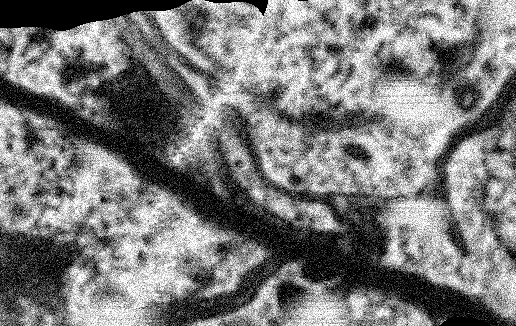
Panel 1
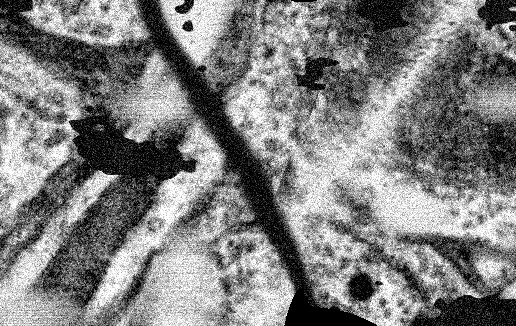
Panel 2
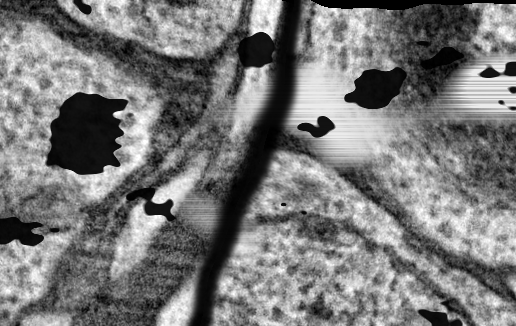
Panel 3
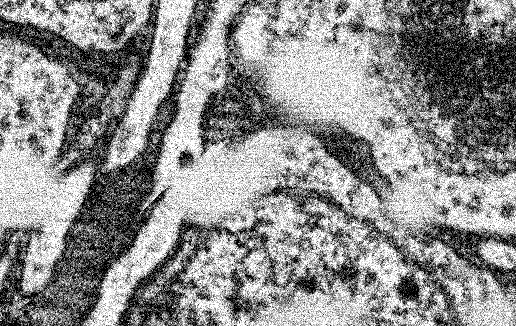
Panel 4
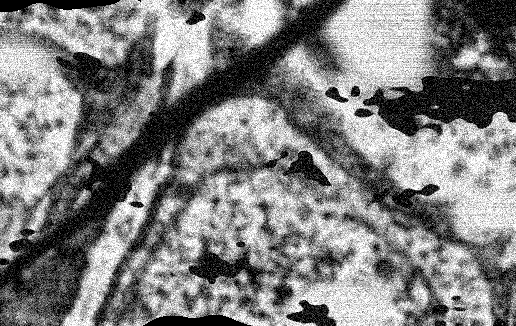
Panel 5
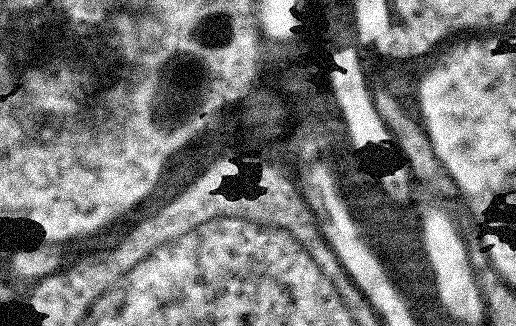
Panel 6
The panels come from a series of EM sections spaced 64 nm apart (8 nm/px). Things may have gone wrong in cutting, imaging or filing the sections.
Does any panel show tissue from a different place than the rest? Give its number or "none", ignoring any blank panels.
1

